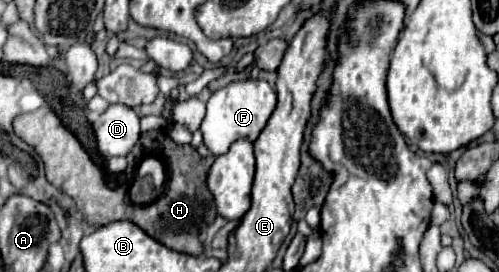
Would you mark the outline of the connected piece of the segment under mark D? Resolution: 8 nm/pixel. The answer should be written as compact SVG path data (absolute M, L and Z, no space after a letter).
M110 105L94 123L96 147L102 157L128 155L140 137L140 119L126 105Z

